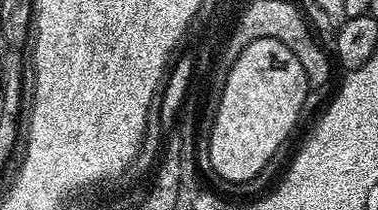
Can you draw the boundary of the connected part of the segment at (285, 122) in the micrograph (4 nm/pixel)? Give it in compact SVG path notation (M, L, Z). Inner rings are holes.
M258 39L250 43L229 69L212 125L207 151L216 173L239 184L257 177L290 137L307 103L307 91L301 61L281 41Z

